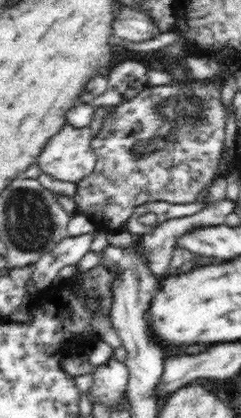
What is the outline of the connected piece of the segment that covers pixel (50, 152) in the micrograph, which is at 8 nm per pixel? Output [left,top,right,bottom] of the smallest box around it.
[36,123,97,182]

